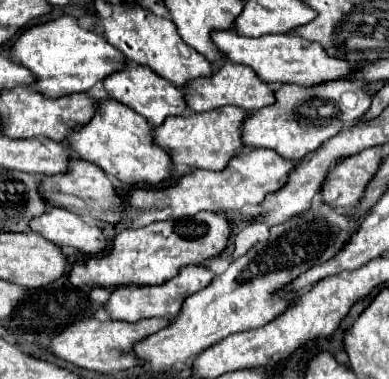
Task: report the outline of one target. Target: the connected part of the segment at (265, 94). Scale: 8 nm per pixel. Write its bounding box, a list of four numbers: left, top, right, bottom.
[185,61,275,113]

